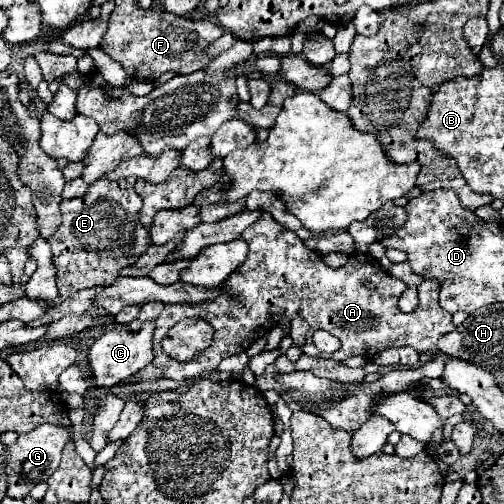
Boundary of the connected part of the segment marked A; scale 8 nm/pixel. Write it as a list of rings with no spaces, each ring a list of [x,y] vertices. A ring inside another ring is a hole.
[[[263,212],[263,216],[255,224],[251,224],[241,236],[249,244],[249,256],[241,264],[241,268],[237,268],[225,282],[229,294],[223,294],[217,300],[207,302],[203,306],[165,306],[159,314],[153,338],[153,364],[161,368],[167,378],[199,380],[201,376],[205,376],[205,372],[217,370],[223,358],[247,350],[247,346],[261,338],[265,330],[271,330],[281,320],[281,316],[293,318],[299,314],[311,326],[303,346],[303,354],[309,354],[313,358],[329,358],[335,362],[343,362],[347,356],[353,354],[373,358],[377,352],[383,352],[385,348],[393,346],[411,346],[417,352],[437,352],[439,336],[445,336],[455,330],[455,324],[451,320],[453,316],[439,306],[437,280],[425,280],[419,286],[419,304],[411,314],[405,314],[397,306],[397,300],[405,290],[405,282],[393,278],[387,270],[383,270],[371,254],[353,252],[343,268],[333,270],[325,266],[325,262],[315,250],[307,250],[295,232],[277,224],[273,216],[267,212]],[[363,278],[371,280],[375,284],[375,290],[361,286]],[[181,318],[201,318],[209,322],[215,332],[211,346],[205,352],[191,358],[189,362],[173,360],[161,348],[163,334],[169,328],[173,328]],[[317,330],[327,330],[333,336],[337,336],[343,344],[341,350],[335,354],[319,352],[312,340],[313,332]]]

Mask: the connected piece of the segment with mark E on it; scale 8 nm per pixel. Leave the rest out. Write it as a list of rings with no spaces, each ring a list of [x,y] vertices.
[[[97,180],[79,198],[61,202],[61,226],[47,242],[53,248],[53,264],[57,268],[59,298],[71,298],[75,292],[113,284],[119,278],[119,270],[135,264],[135,260],[151,246],[151,234],[139,222],[141,196],[133,184],[137,180]]]

